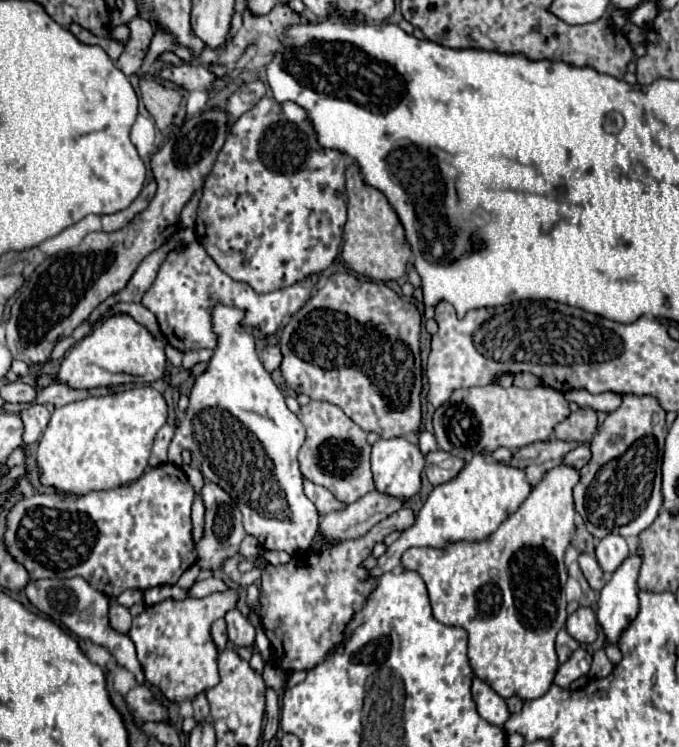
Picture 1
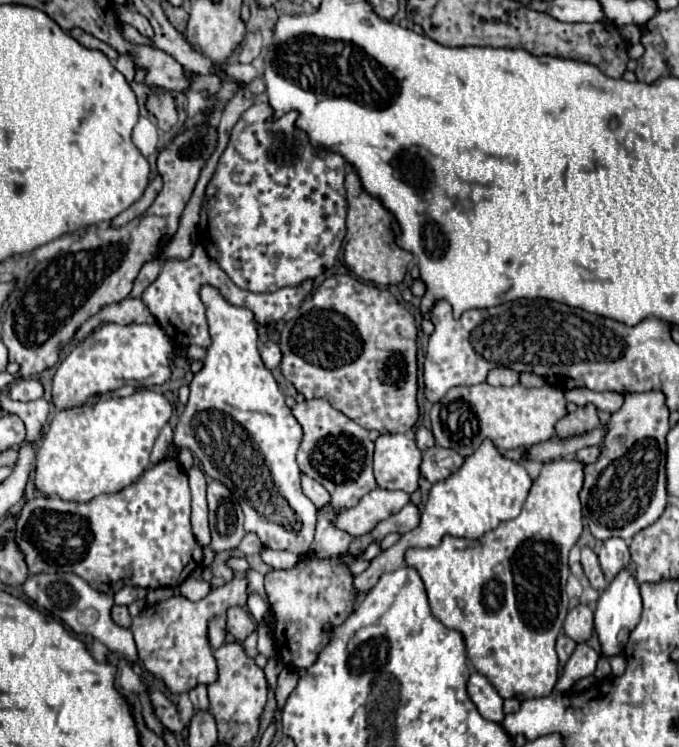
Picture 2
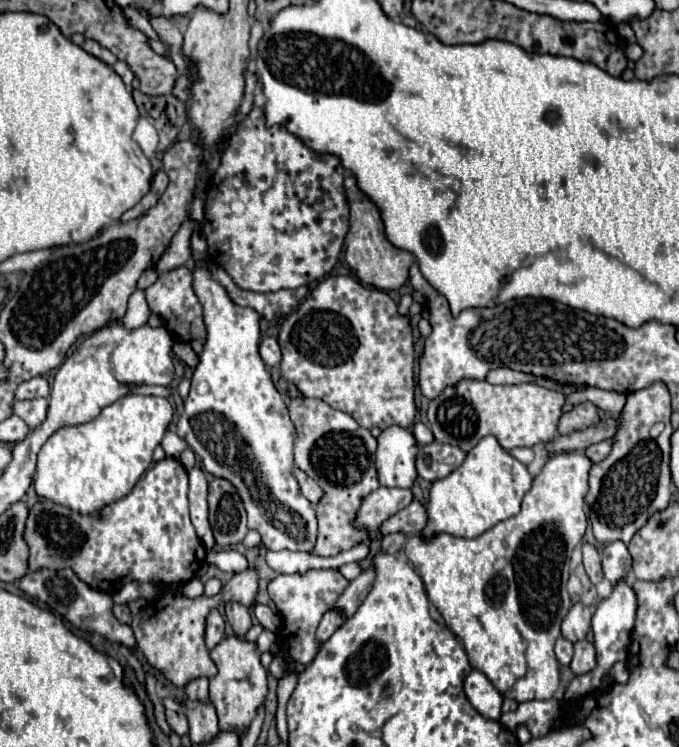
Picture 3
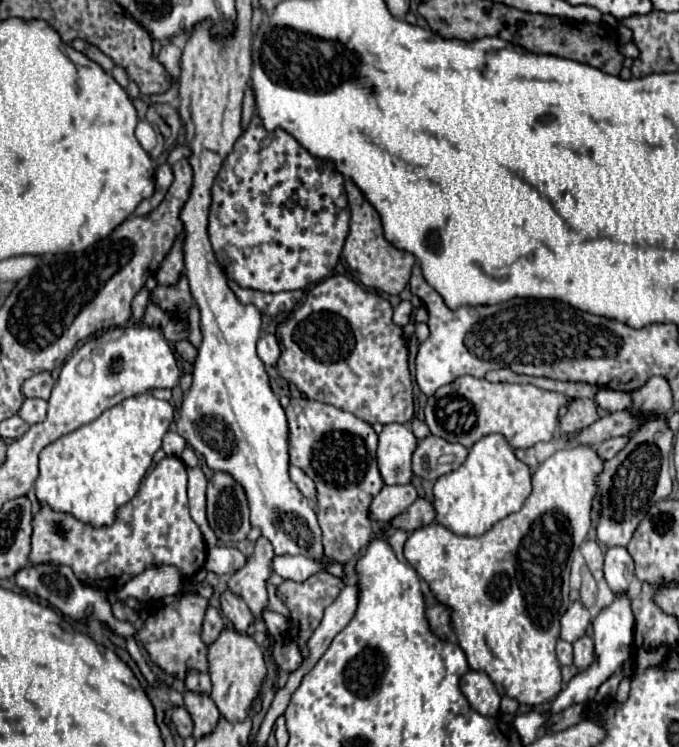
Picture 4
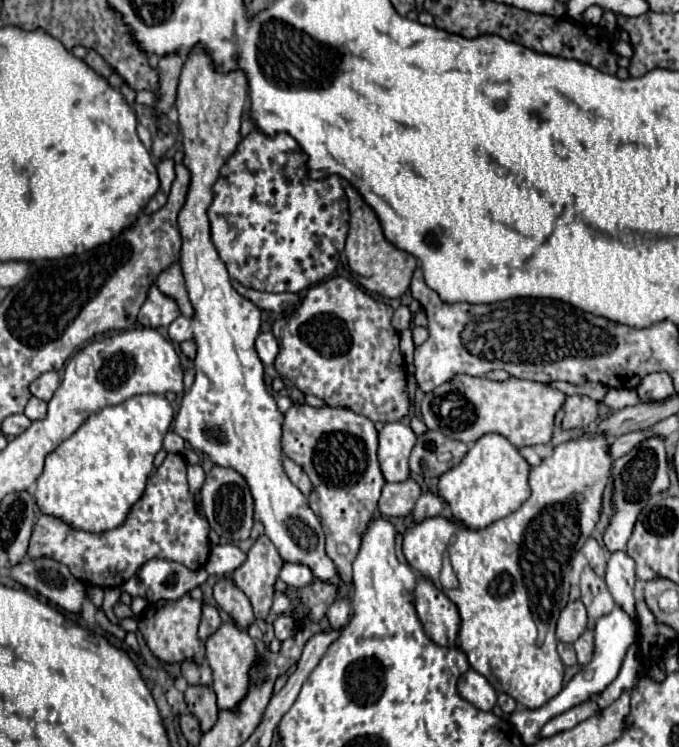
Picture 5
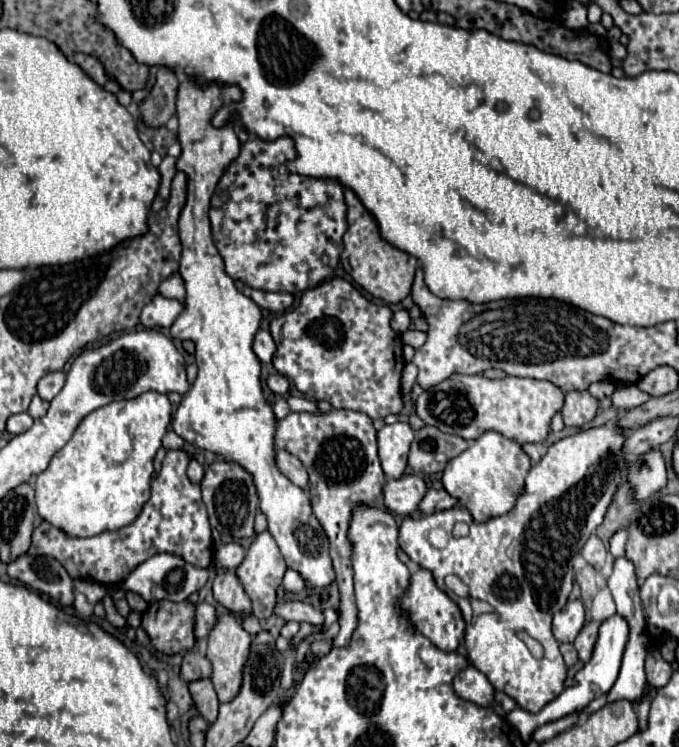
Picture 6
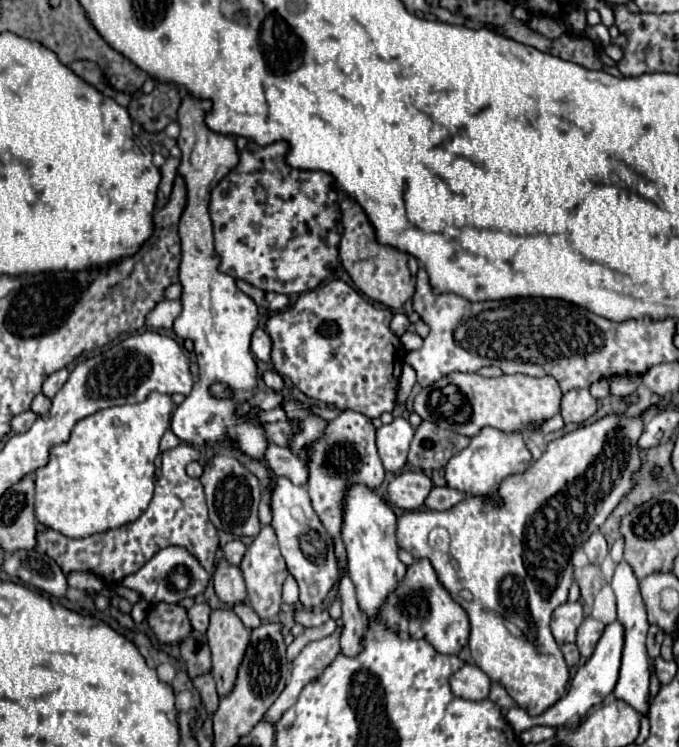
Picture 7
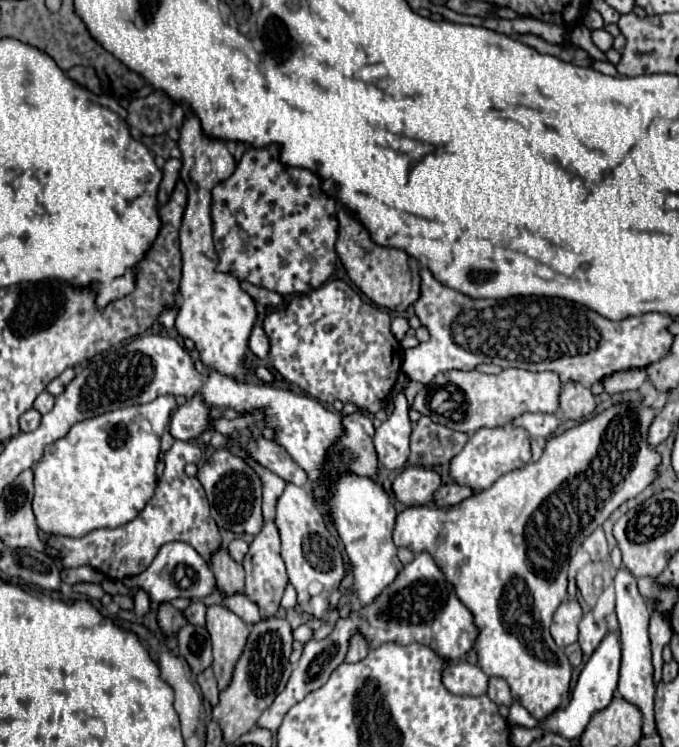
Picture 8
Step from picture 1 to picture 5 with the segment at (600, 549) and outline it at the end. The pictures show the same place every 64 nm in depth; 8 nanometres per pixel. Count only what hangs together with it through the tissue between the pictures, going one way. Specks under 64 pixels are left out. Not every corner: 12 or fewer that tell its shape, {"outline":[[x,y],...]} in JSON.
{"outline":[[612,552],[606,586],[616,604],[636,618],[632,584],[634,560]]}

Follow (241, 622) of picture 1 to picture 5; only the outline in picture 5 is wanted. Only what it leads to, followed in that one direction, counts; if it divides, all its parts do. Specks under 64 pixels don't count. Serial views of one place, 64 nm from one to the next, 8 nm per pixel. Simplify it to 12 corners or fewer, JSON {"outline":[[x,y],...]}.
{"outline":[[222,578],[214,586],[218,606],[236,626],[254,624],[250,600]]}

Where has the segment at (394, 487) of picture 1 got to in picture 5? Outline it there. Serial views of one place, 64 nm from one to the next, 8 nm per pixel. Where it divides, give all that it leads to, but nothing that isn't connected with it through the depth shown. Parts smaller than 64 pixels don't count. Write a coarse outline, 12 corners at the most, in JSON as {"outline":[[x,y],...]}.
{"outline":[[408,424],[380,430],[378,460],[386,482],[410,476],[416,434]]}

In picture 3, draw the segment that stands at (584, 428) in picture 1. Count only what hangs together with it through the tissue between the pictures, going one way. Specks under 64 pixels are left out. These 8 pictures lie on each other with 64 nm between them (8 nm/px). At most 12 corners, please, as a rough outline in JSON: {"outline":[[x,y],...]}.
{"outline":[[592,402],[574,406],[562,414],[558,434],[584,430],[598,422]]}

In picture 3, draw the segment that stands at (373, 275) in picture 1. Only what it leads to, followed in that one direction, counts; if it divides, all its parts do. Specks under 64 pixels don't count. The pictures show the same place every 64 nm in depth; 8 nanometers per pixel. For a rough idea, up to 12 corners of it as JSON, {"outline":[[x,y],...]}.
{"outline":[[344,180],[344,256],[360,282],[398,290],[414,256],[394,248],[380,210]]}

